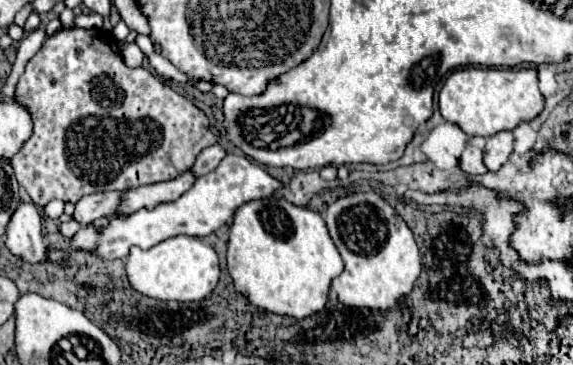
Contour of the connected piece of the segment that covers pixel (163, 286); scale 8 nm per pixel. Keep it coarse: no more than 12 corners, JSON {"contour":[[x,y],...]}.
{"contour":[[179,235],[133,247],[129,285],[159,301],[201,301],[219,281],[213,247]]}

